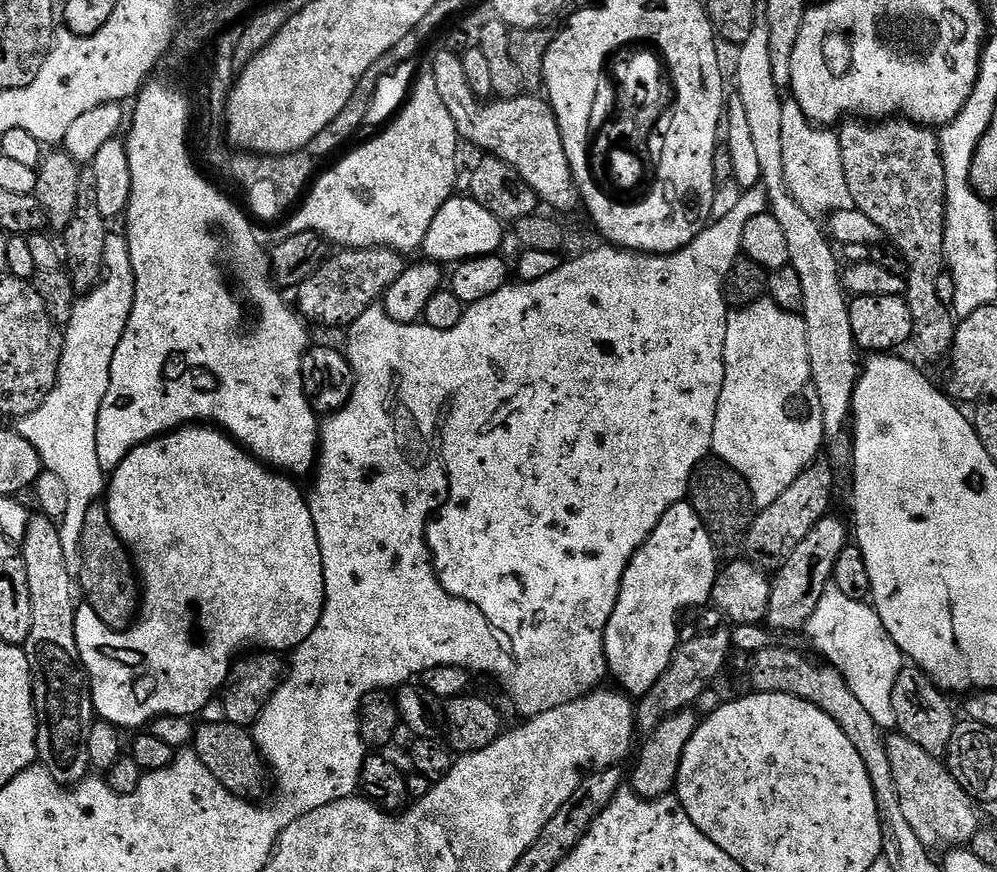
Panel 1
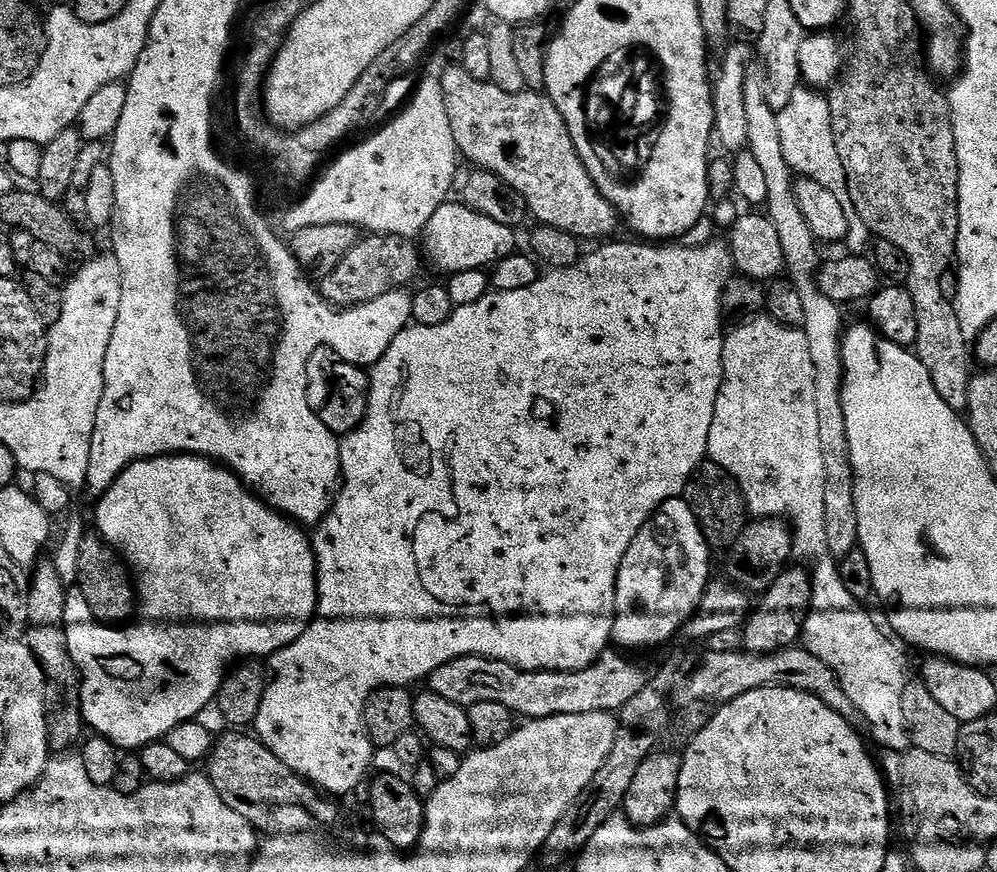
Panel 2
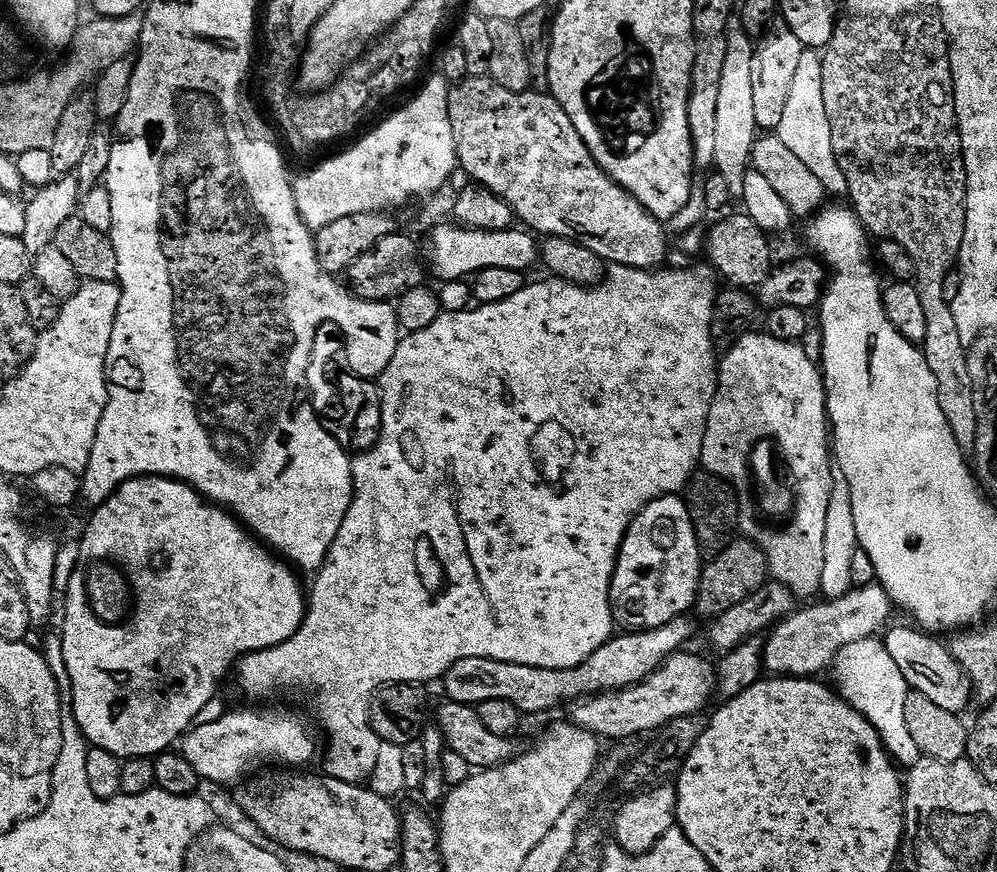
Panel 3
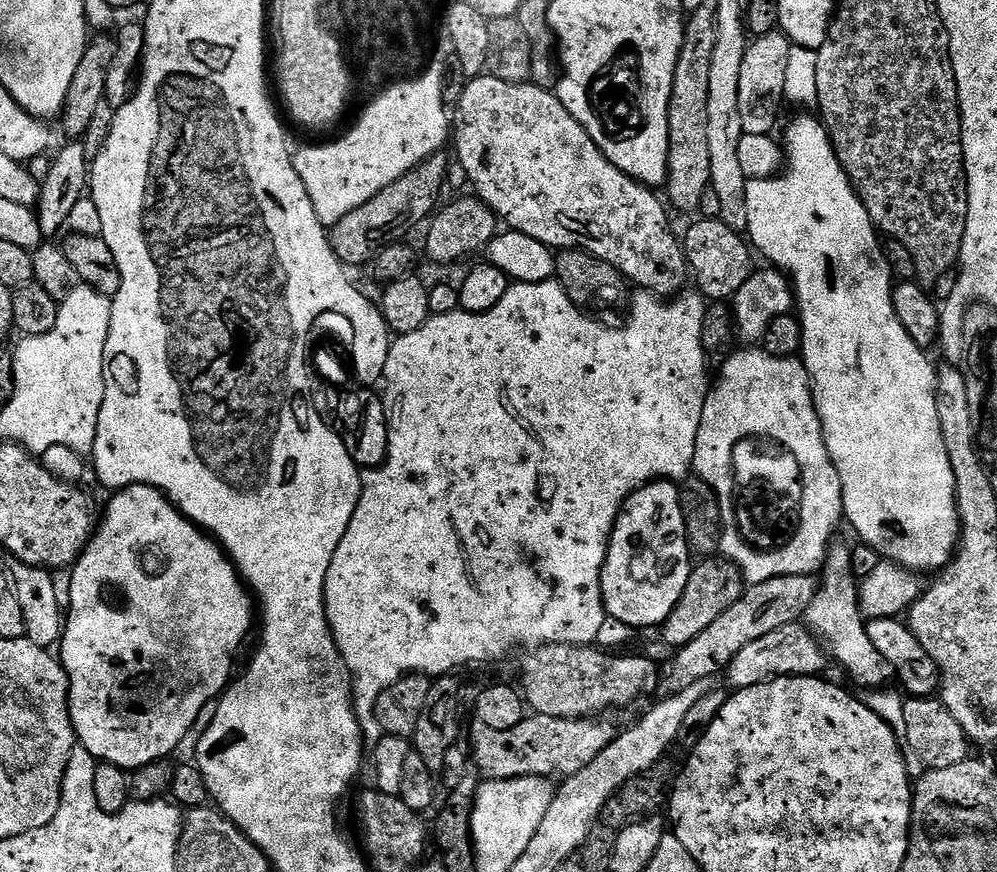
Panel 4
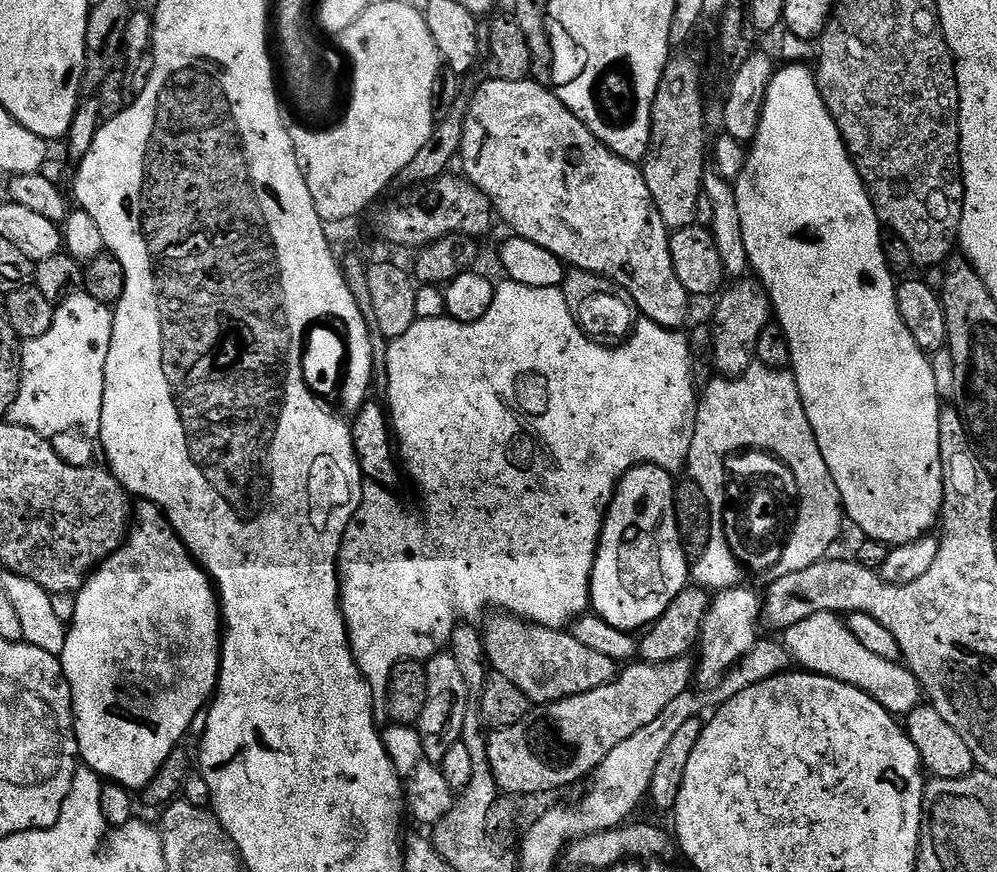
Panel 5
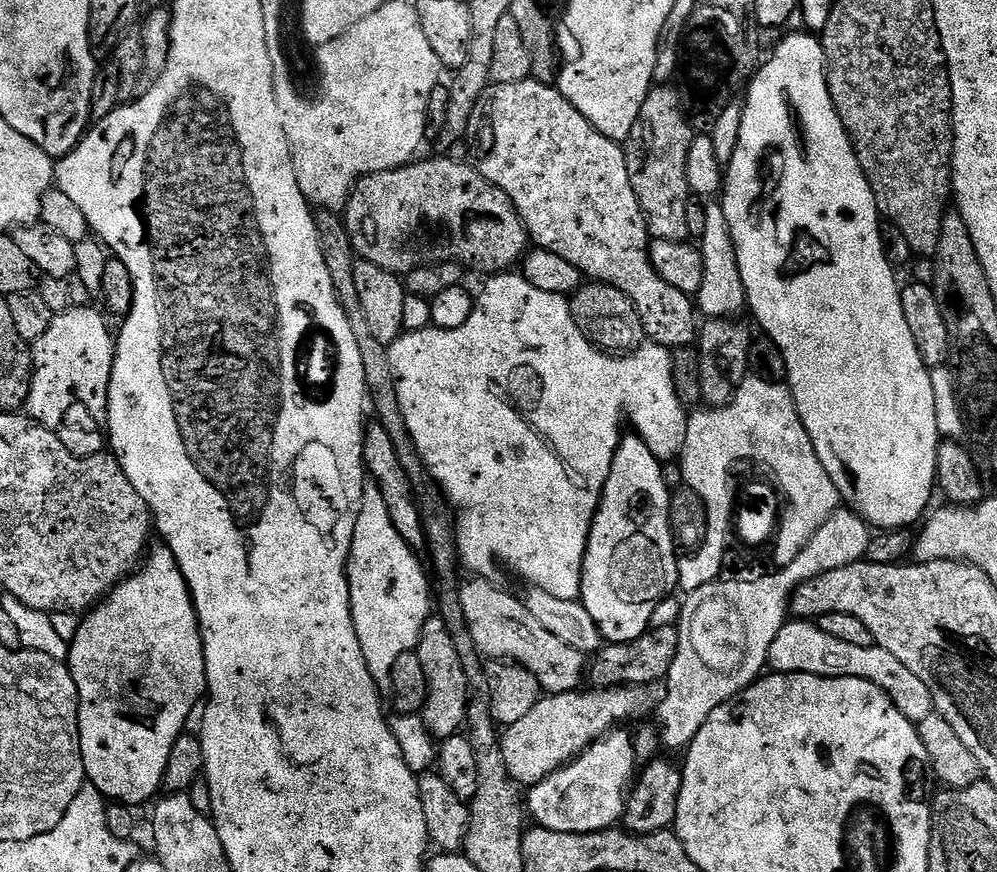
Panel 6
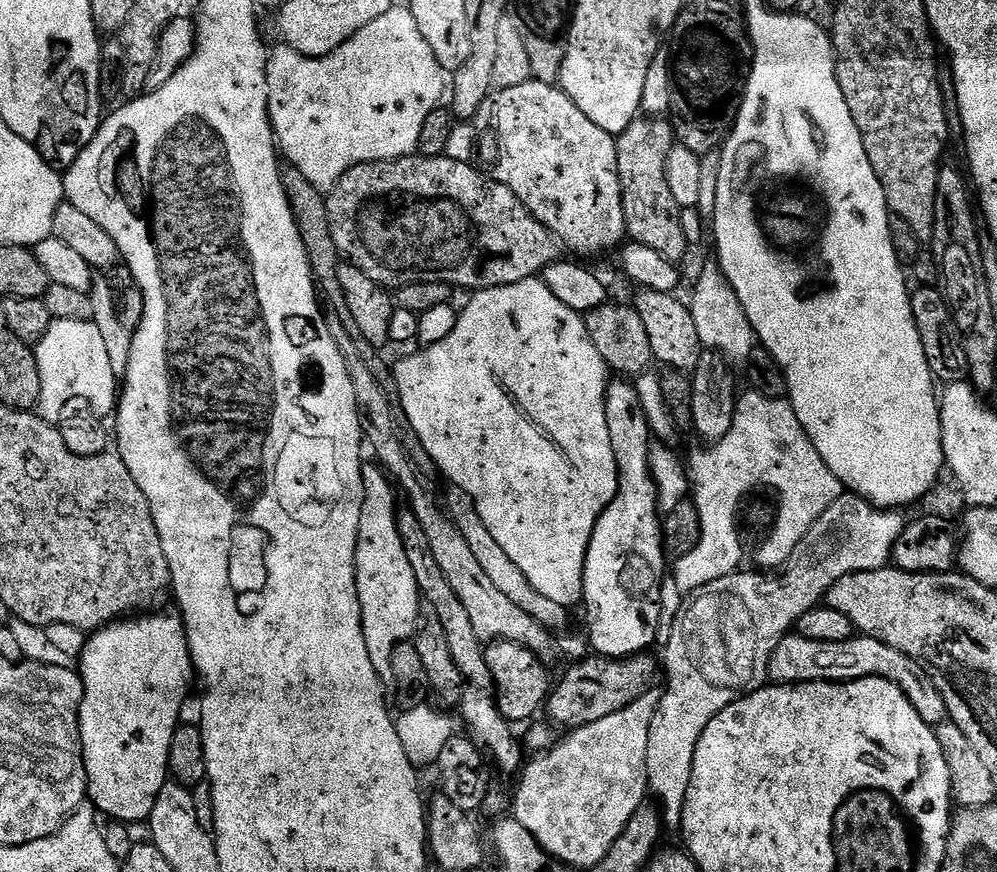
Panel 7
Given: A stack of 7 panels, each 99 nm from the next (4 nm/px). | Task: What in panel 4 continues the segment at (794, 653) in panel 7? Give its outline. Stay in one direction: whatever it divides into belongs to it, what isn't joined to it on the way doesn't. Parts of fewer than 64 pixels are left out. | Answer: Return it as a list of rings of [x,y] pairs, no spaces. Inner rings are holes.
[[[836,542],[829,547],[818,580],[816,597],[814,602],[810,602],[803,623],[817,640],[823,642],[831,659],[833,656],[858,683],[865,684],[865,689],[879,689],[887,685],[884,683],[888,679],[893,679],[894,673],[886,658],[882,658],[882,654],[874,650],[874,642],[870,642],[866,617],[860,610],[858,581],[852,574],[852,548],[849,545]]]

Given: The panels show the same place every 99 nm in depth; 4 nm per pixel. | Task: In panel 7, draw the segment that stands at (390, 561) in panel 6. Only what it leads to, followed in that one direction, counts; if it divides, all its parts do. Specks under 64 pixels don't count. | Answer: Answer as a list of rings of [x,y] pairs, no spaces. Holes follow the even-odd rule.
[[[368,462],[364,464],[362,482],[364,501],[356,547],[358,602],[362,610],[362,630],[366,638],[366,650],[370,650],[370,662],[374,662],[374,670],[381,678],[388,678],[392,674],[390,658],[397,644],[411,641],[416,635],[416,617],[422,597],[416,590],[414,570],[410,570],[402,538],[398,535],[397,493],[389,477],[375,463]]]

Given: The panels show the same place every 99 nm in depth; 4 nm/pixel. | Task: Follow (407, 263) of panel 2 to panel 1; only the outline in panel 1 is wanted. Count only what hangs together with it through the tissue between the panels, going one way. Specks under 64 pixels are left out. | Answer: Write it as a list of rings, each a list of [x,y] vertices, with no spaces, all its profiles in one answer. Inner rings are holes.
[[[344,248],[337,252],[340,253],[337,256],[336,253],[329,255],[322,267],[314,270],[314,274],[310,274],[310,278],[295,289],[294,304],[309,325],[321,324],[324,328],[340,327],[344,330],[362,318],[362,314],[366,314],[366,310],[370,310],[383,297],[388,287],[404,272],[406,260],[393,248]]]

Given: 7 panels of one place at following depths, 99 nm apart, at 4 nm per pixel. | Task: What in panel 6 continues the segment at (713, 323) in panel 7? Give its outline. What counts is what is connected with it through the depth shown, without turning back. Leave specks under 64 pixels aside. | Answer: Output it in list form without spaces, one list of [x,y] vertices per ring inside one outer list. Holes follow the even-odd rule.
[[[708,202],[704,208],[704,233],[700,236],[698,247],[702,254],[702,286],[694,300],[699,311],[712,320],[736,318],[745,311],[748,299],[742,286],[742,270],[738,270],[738,254],[734,246],[734,238],[730,234],[730,226],[726,222],[724,205],[720,202]]]

